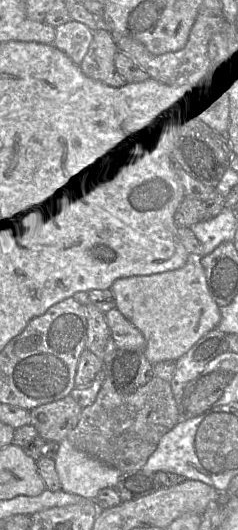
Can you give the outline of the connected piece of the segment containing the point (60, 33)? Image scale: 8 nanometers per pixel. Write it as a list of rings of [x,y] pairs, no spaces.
[[[69,21],[55,27],[53,45],[80,65],[93,39],[93,31],[78,21]]]

